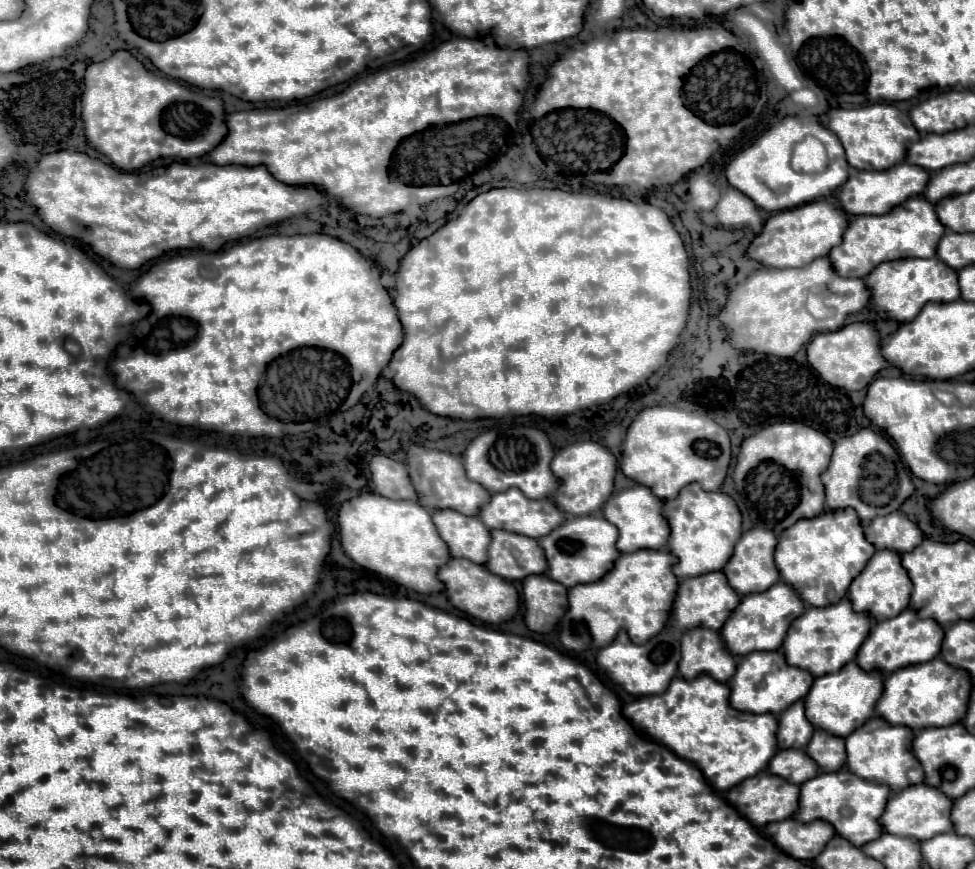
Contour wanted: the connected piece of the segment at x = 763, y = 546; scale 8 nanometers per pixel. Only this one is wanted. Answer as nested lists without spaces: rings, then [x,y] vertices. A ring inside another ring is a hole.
[[[750,529],[746,533],[742,533],[742,537],[738,539],[732,557],[728,559],[726,567],[722,569],[722,573],[726,575],[730,587],[738,593],[738,595],[748,595],[748,593],[762,593],[768,587],[772,587],[780,575],[778,569],[774,567],[774,549],[776,549],[776,535],[770,533],[768,529]]]

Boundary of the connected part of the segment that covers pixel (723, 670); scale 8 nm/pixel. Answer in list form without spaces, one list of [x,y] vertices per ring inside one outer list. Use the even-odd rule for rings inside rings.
[[[690,629],[682,635],[682,659],[680,659],[680,665],[678,665],[678,675],[682,679],[692,681],[692,679],[696,679],[704,673],[704,675],[710,675],[712,679],[716,679],[720,683],[728,683],[730,677],[734,675],[734,669],[736,669],[736,659],[722,645],[718,631]]]

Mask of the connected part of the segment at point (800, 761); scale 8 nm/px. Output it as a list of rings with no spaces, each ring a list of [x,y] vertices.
[[[800,749],[778,751],[770,759],[768,771],[772,775],[778,775],[778,777],[794,783],[794,785],[802,785],[804,781],[818,775],[818,767],[814,765],[814,761],[810,761],[810,757],[806,757],[806,753]]]

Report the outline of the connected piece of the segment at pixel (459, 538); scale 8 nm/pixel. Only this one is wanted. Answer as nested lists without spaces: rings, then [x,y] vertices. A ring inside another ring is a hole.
[[[442,509],[434,511],[432,521],[452,557],[466,557],[474,563],[486,563],[490,531],[482,525],[482,521],[478,521],[478,517]]]

